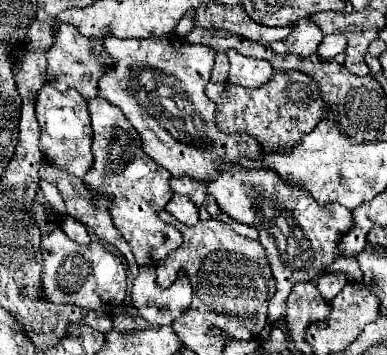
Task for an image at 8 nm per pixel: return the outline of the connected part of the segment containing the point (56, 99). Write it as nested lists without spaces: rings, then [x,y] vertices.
[[[44,84],[36,96],[36,116],[40,122],[40,150],[42,154],[64,168],[76,178],[84,178],[88,168],[92,168],[92,128],[88,120],[86,100],[76,90],[58,92],[50,84]]]

